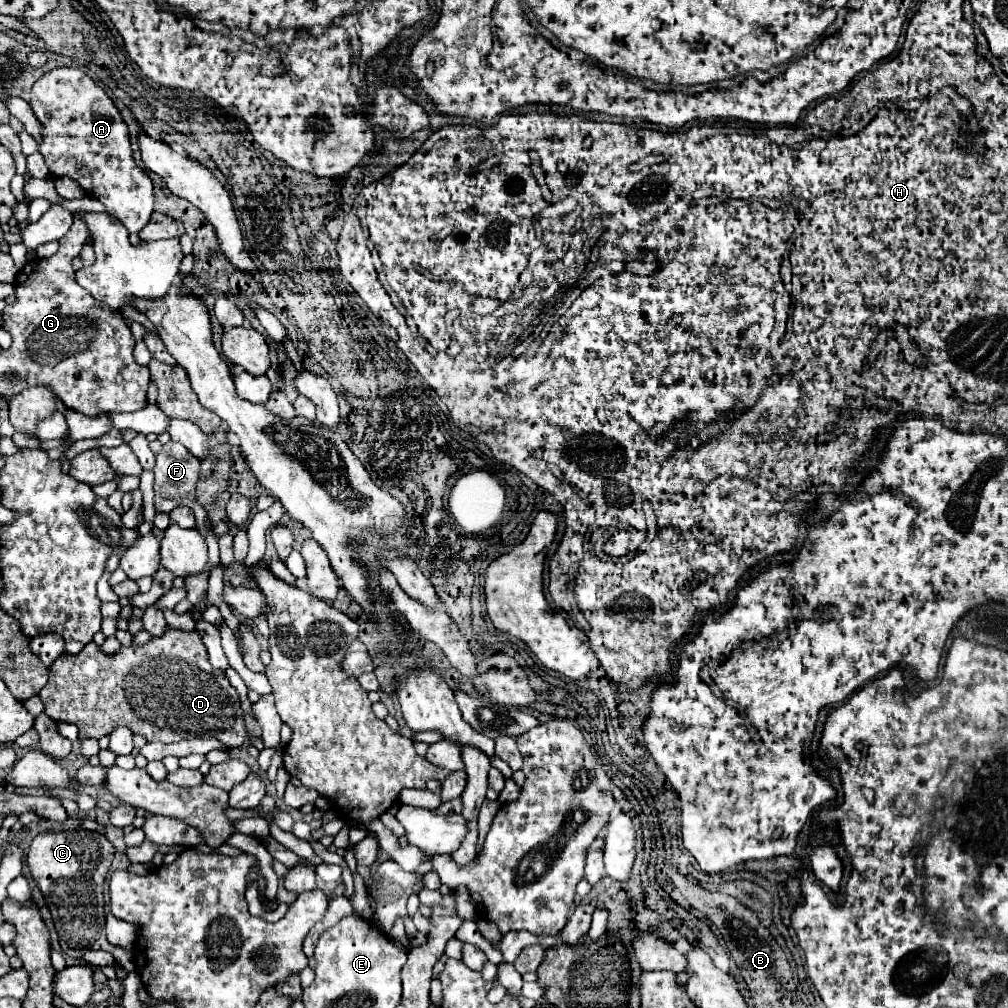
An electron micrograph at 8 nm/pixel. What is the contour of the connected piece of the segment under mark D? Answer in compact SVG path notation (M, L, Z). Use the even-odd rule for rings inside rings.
M168 629L162 637L152 637L146 645L122 647L114 655L104 655L96 643L88 643L76 655L64 653L58 657L48 671L48 683L38 693L44 703L44 713L54 721L74 723L80 741L100 739L116 727L128 727L132 733L160 743L176 743L180 739L218 739L228 749L234 749L248 739L238 691L230 685L224 671L210 665L208 651L198 631ZM180 663L186 665L186 671L180 669Z

